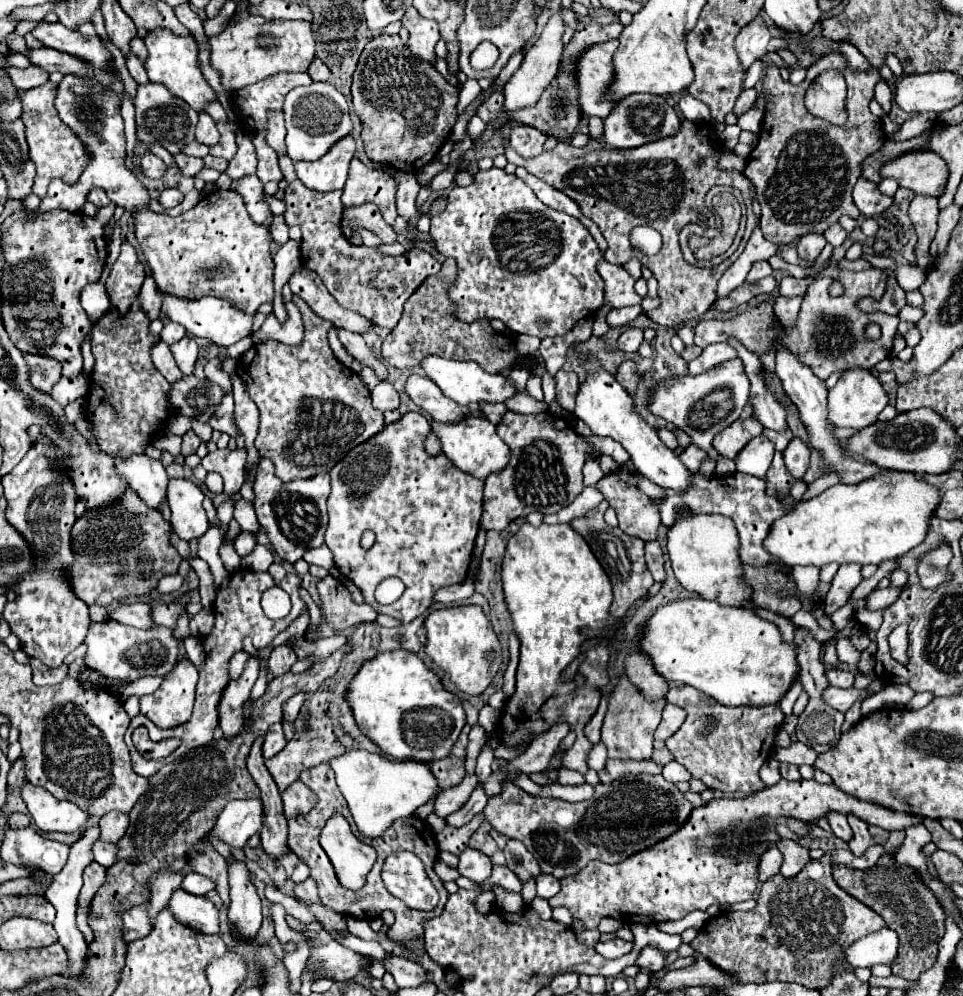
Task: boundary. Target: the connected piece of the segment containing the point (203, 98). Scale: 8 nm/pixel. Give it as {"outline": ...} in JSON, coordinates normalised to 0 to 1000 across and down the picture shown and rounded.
{"outline":[[[163,28],[163,30],[153,34],[151,46],[155,50],[155,58],[151,62],[151,68],[153,68],[157,82],[173,86],[173,90],[180,96],[192,100],[205,112],[209,112],[211,108],[215,108],[219,102],[225,100],[225,92],[215,84],[215,80],[209,74],[207,48],[205,48],[205,42],[198,36],[188,38],[188,36],[182,36],[173,28]]]}

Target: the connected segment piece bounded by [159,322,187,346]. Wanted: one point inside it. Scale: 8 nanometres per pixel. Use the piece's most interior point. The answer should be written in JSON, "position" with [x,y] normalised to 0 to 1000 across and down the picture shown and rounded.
{"position":[179,333]}

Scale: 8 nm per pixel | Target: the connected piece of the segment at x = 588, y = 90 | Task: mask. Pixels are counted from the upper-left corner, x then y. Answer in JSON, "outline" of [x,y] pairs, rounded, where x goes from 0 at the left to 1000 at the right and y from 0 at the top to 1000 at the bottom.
{"outline":[[[641,40],[616,44],[597,60],[595,78],[601,92],[601,106],[610,116],[628,118],[639,106],[626,98],[626,90],[630,90],[630,82],[634,82],[634,54],[641,46]]]}

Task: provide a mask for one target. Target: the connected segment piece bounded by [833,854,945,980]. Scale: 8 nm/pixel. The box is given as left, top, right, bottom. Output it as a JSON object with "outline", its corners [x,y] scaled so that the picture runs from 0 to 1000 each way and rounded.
{"outline":[[[917,857],[913,865],[902,873],[886,873],[873,867],[865,867],[867,886],[892,906],[909,914],[917,920],[921,930],[934,938],[934,962],[929,970],[925,970],[929,980],[940,984],[952,984],[958,974],[965,974],[973,964],[973,948],[979,942],[979,914],[975,914],[975,906],[971,900],[946,878],[946,873],[929,867],[927,859]]]}

